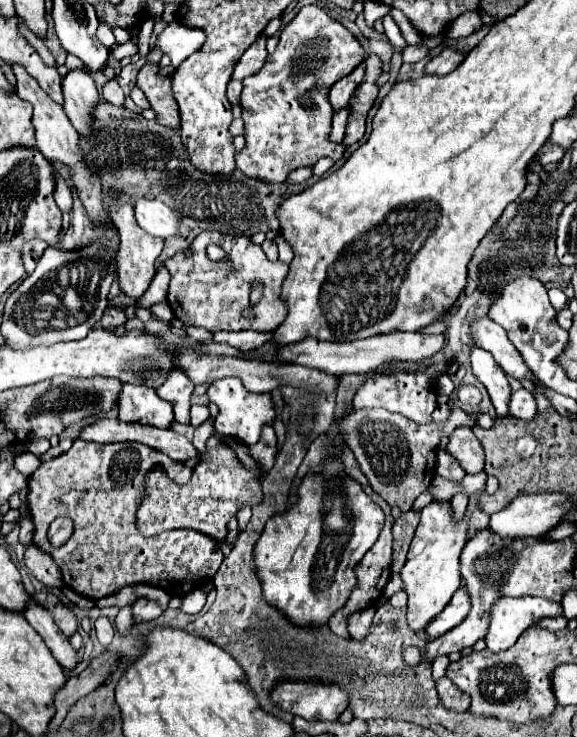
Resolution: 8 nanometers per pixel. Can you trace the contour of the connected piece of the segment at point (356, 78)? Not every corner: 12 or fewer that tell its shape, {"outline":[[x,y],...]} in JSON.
{"outline":[[366,61],[330,89],[334,111],[348,105],[364,81]]}

